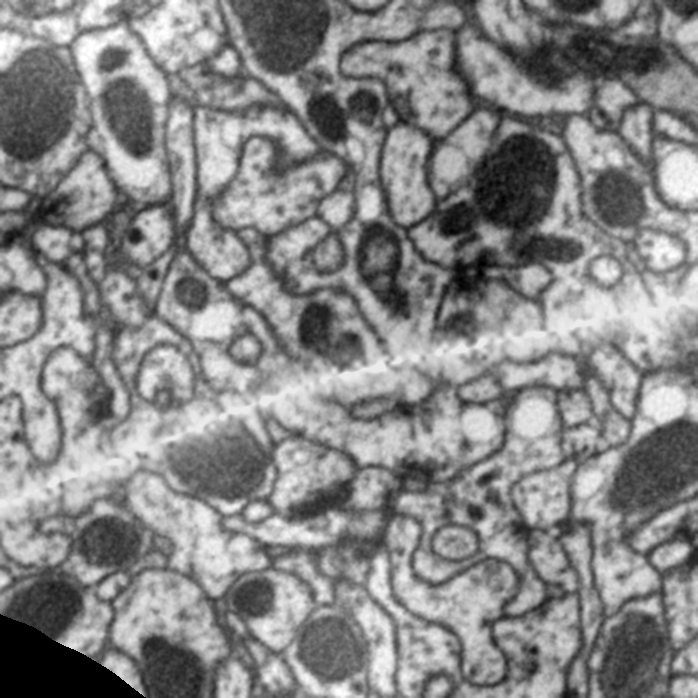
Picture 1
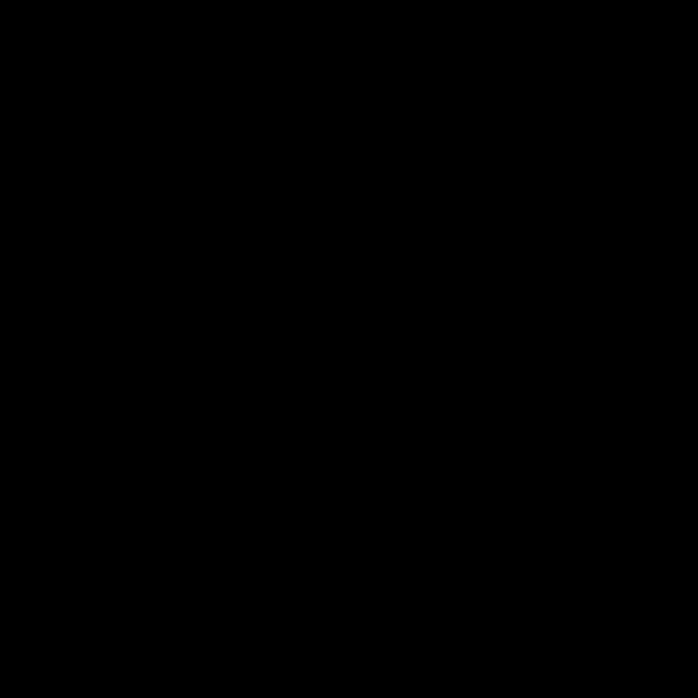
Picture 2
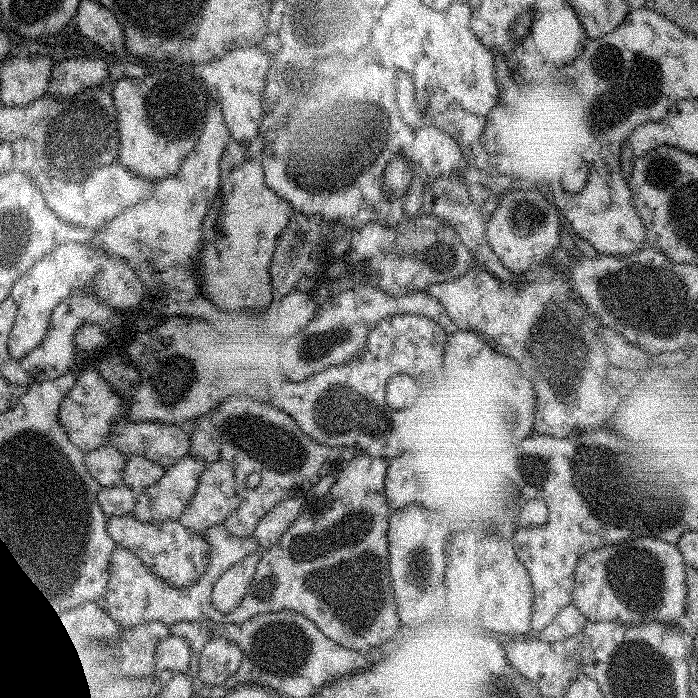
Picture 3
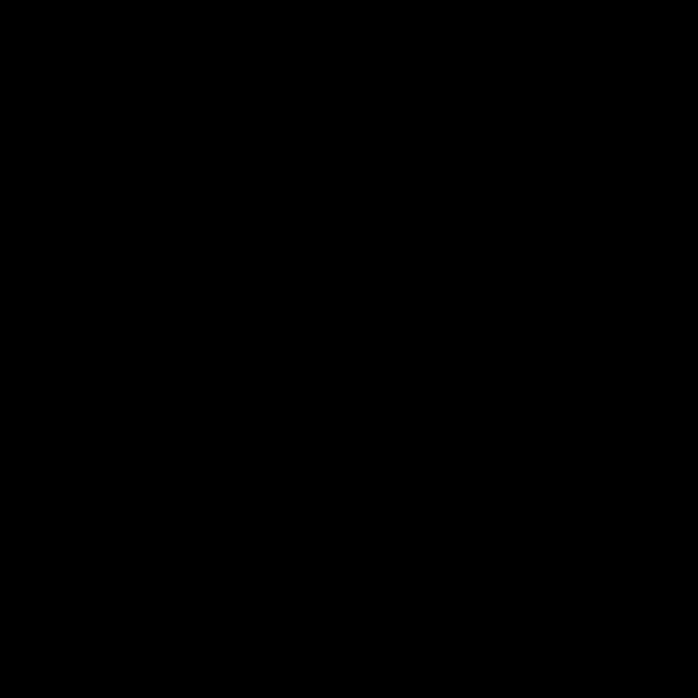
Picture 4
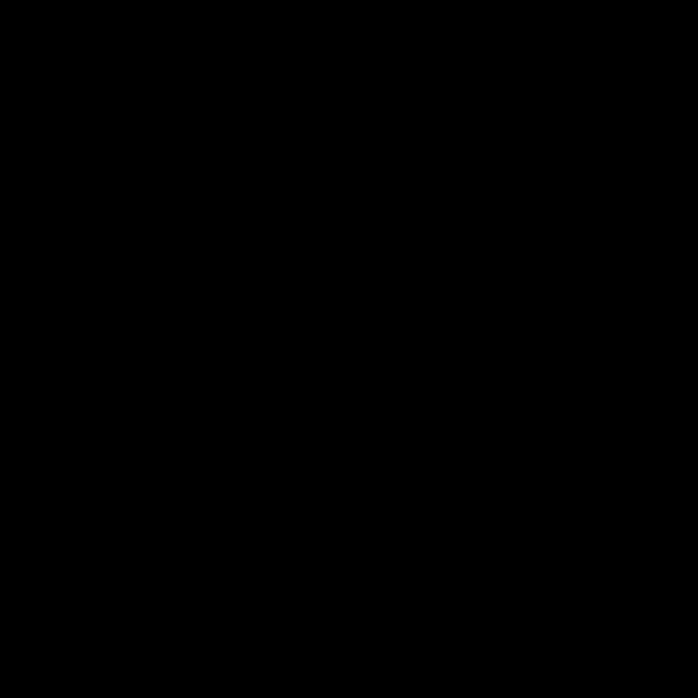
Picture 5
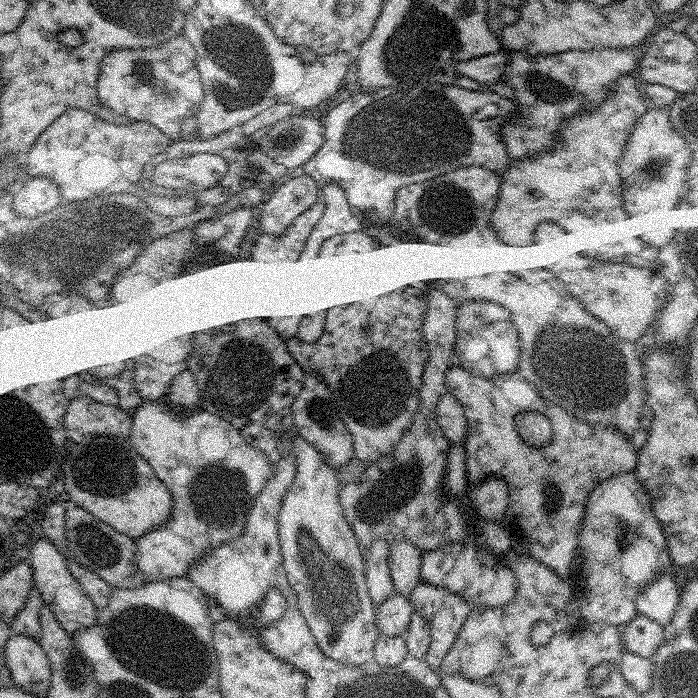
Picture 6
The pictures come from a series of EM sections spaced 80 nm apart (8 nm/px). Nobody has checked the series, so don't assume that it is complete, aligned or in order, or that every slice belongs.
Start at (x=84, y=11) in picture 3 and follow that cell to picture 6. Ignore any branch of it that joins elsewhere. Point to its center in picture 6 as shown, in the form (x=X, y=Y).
(x=12, y=501)

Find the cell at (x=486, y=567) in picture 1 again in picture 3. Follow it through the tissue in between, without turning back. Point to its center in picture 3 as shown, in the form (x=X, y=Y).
(x=68, y=269)

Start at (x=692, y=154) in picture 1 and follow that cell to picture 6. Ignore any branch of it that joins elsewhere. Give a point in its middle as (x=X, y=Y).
(x=660, y=602)

